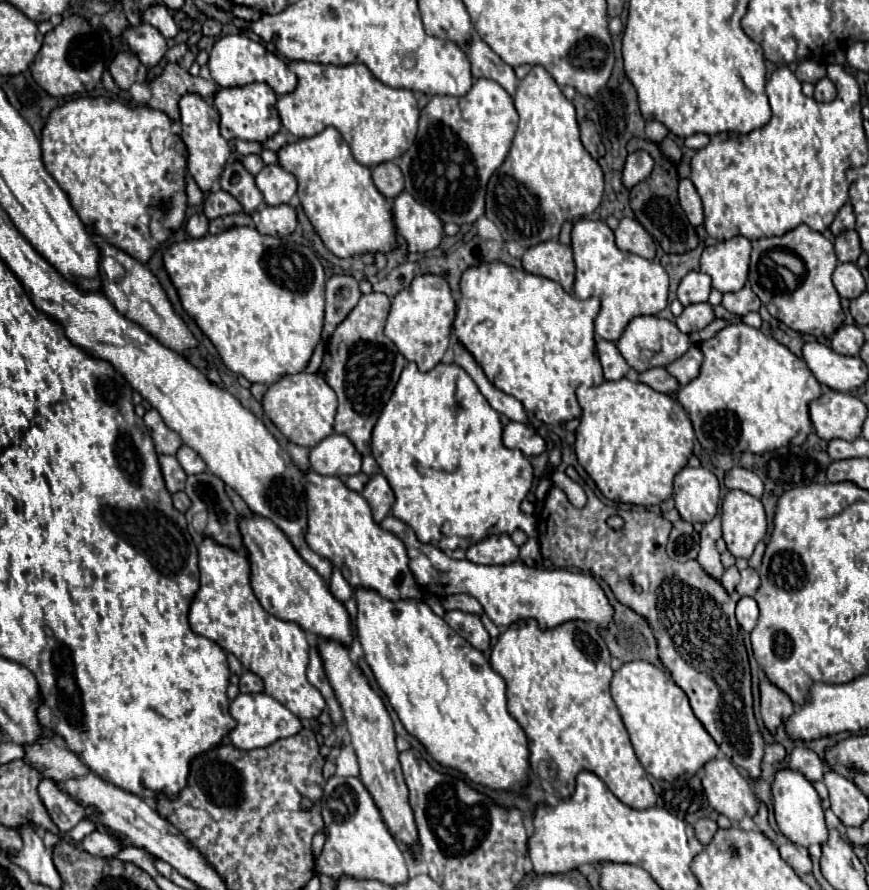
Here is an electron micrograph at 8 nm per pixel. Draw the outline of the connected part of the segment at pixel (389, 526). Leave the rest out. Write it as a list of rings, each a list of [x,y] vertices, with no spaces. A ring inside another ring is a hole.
[[[388,515],[380,527],[394,533],[406,545],[410,571],[422,589],[428,589],[436,597],[446,597],[452,593],[468,593],[476,597],[496,627],[506,629],[514,621],[528,617],[536,619],[542,629],[552,629],[570,619],[594,621],[600,629],[604,629],[612,621],[614,609],[590,575],[570,573],[566,569],[536,569],[522,561],[508,565],[478,565],[468,559],[458,561],[434,545],[422,545],[414,531],[394,515]]]

